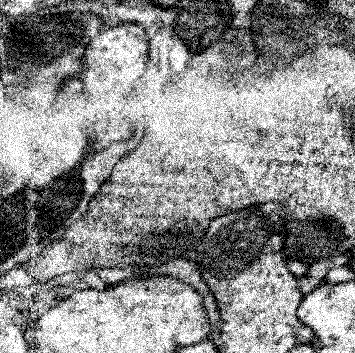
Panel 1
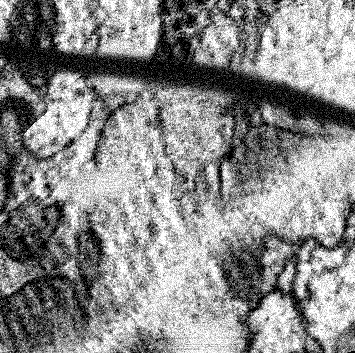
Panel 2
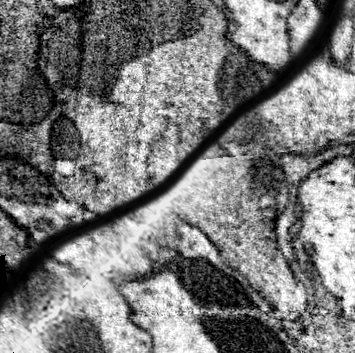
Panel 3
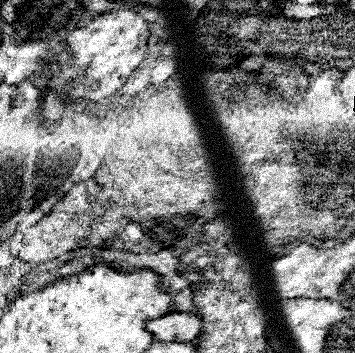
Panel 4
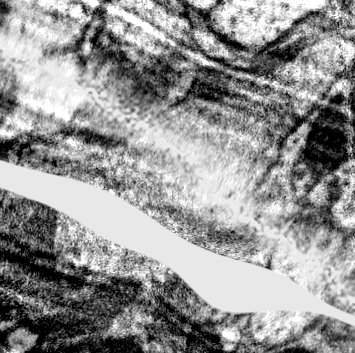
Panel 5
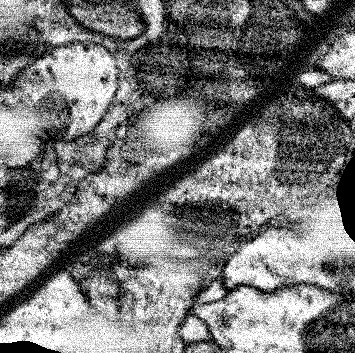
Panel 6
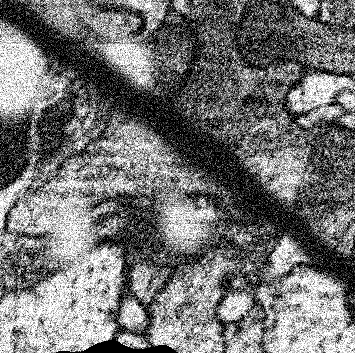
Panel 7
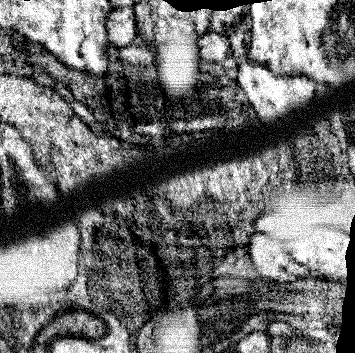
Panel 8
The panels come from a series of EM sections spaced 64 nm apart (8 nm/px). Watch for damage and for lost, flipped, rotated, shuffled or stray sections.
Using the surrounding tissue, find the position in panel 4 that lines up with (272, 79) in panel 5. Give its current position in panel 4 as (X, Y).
(93, 235)

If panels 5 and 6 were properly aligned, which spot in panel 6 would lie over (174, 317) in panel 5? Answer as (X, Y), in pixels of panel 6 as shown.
(200, 97)

